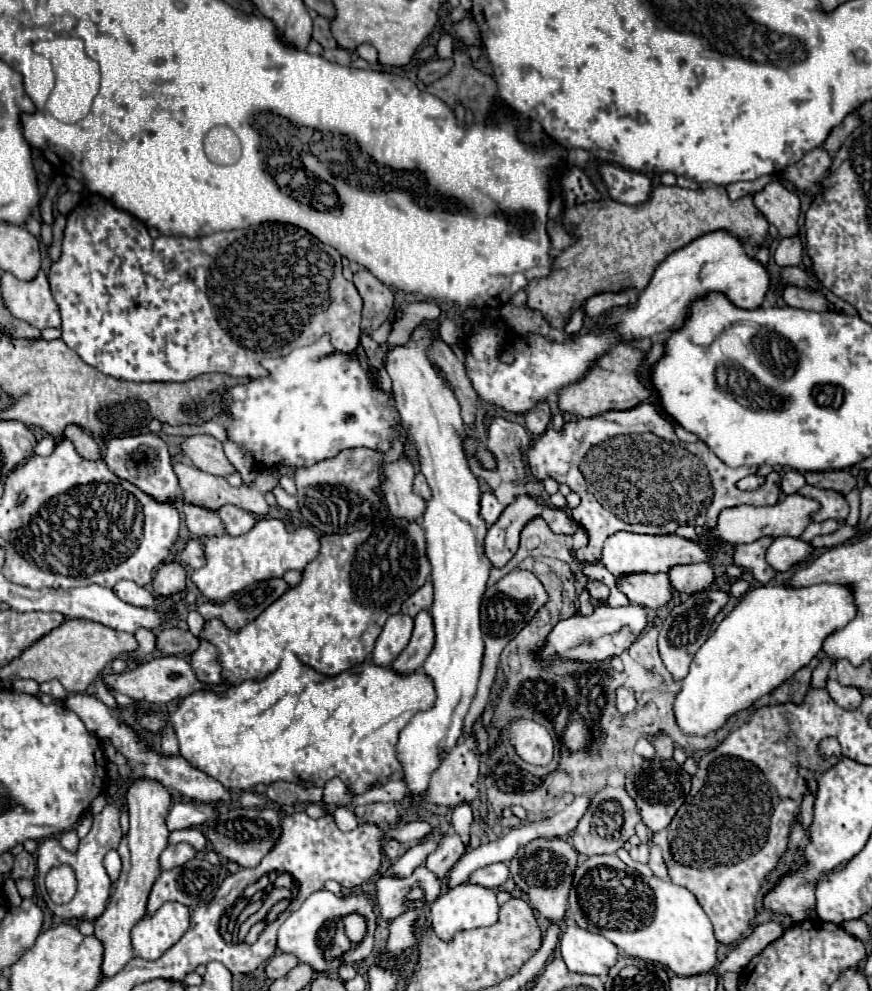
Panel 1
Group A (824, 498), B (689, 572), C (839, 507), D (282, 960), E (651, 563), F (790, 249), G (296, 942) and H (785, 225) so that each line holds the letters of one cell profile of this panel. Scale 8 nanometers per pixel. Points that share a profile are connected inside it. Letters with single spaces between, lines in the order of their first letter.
A C
B
D
E
F
G
H

